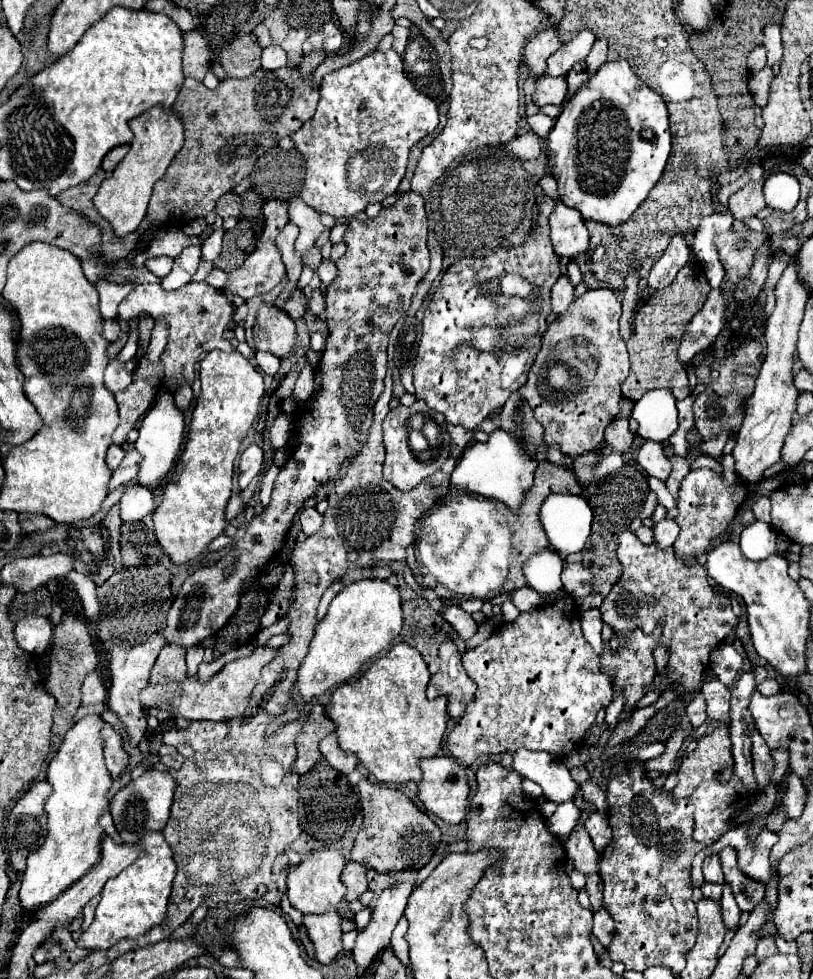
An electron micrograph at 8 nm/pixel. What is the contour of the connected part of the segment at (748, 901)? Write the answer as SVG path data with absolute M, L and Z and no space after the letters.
M726 847L720 853L720 863L724 879L730 885L740 911L752 911L764 899L764 885L756 885L756 881L744 877L744 873L736 865L736 849Z

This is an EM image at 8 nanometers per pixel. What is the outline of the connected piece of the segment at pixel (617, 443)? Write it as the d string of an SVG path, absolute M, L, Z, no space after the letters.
M612 421L606 427L606 441L602 453L626 453L632 447L634 435L630 435L628 421Z

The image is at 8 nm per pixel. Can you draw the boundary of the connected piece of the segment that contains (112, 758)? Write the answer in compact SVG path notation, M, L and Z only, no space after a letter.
M110 725L104 727L104 741L106 741L104 743L106 767L108 767L110 775L112 775L112 779L118 781L122 777L122 773L128 769L128 753L122 747L120 735Z

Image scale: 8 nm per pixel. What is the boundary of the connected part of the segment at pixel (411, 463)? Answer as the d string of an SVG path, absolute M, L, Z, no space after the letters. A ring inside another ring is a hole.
M416 401L412 407L396 407L388 413L386 421L384 421L384 445L386 445L386 461L384 461L384 479L390 481L398 491L408 491L408 489L414 489L422 479L430 477L432 473L436 473L444 459L450 455L450 435L446 431L446 419L444 415L438 415L434 413L434 419L440 423L440 439L436 445L430 445L426 447L424 451L414 451L412 445L410 445L410 417L412 415L430 415L432 409L424 403L424 401ZM448 447L448 451L446 451ZM444 449L444 451L440 451Z

